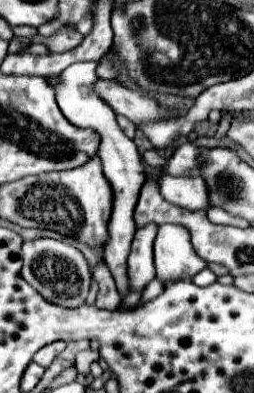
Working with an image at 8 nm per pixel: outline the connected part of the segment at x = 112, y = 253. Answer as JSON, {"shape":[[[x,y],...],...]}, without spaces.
{"shape":[[[74,63],[70,67],[66,67],[60,75],[56,75],[58,81],[52,83],[52,89],[56,91],[56,103],[62,111],[62,115],[78,127],[90,127],[100,135],[100,149],[98,149],[98,157],[102,161],[102,169],[104,169],[104,177],[110,181],[110,187],[114,191],[114,201],[112,201],[112,215],[110,215],[110,223],[108,223],[108,241],[102,249],[102,257],[104,263],[108,265],[118,293],[124,297],[130,293],[130,279],[128,279],[128,253],[130,253],[130,243],[136,231],[136,223],[134,223],[134,209],[142,191],[142,185],[146,181],[146,173],[144,173],[144,163],[142,157],[134,145],[132,139],[128,139],[122,129],[118,129],[116,123],[116,113],[110,111],[110,105],[106,105],[106,101],[102,97],[98,97],[98,93],[94,91],[94,83],[98,81],[96,75],[96,65],[98,63]]]}

